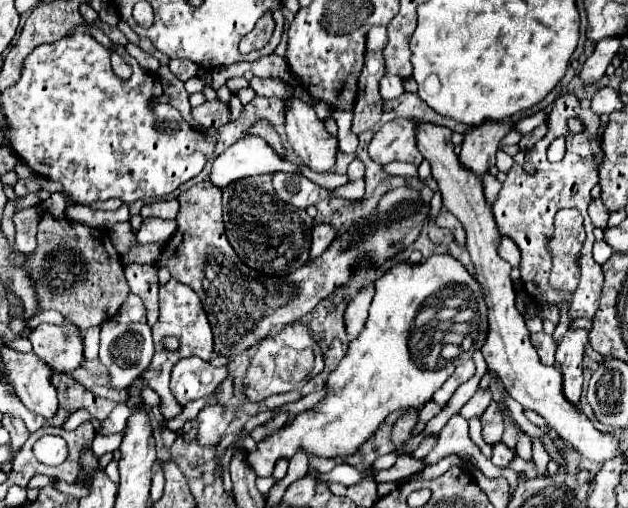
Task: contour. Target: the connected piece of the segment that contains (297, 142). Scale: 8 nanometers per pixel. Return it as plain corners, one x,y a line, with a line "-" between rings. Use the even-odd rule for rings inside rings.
286,97
286,135
298,157
318,173
332,173
336,163
338,139
330,135
324,121
316,117
312,105
298,97

